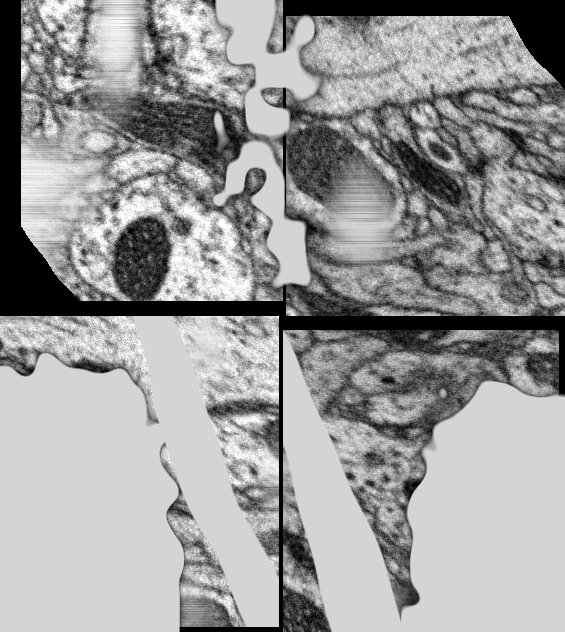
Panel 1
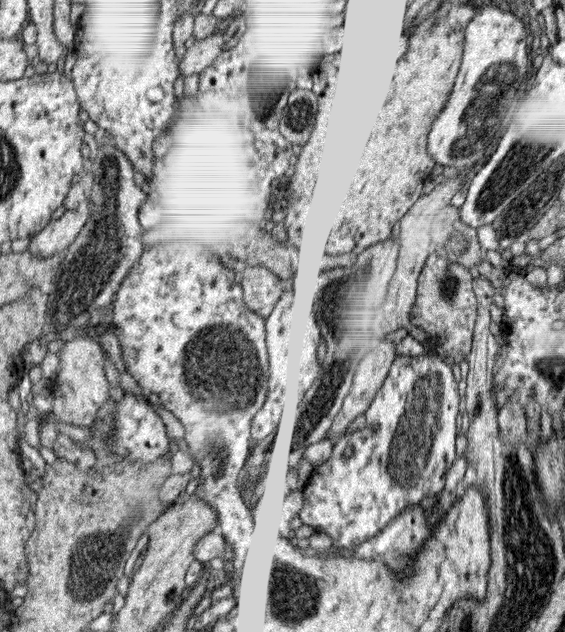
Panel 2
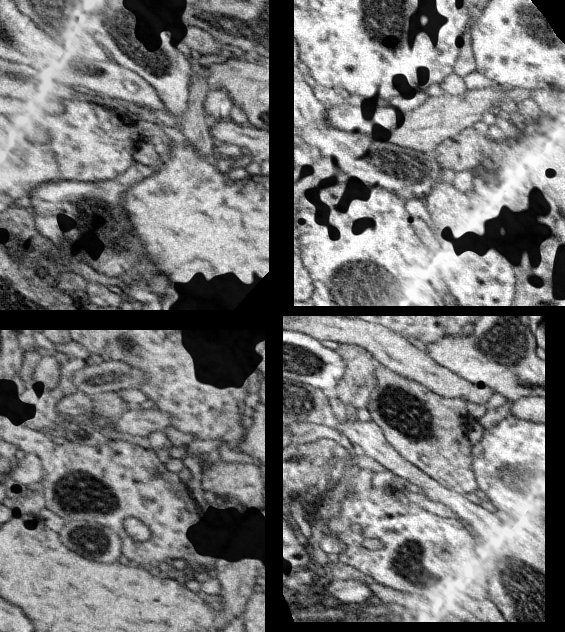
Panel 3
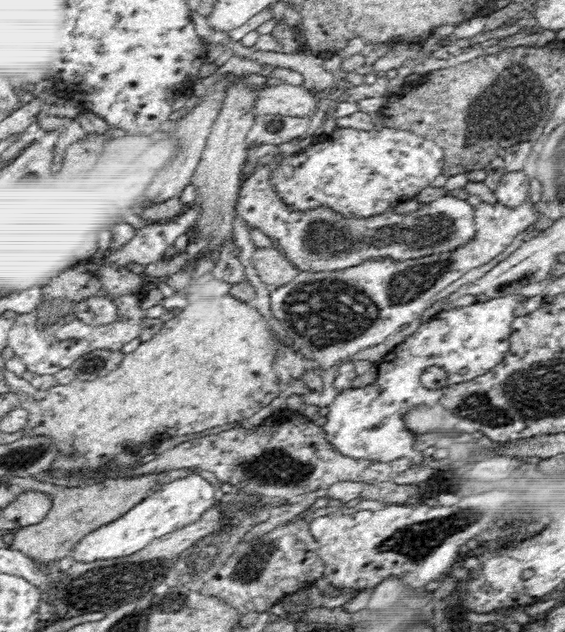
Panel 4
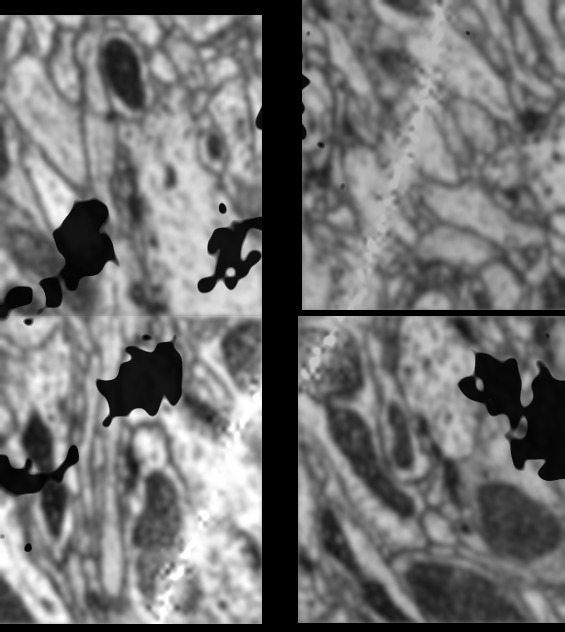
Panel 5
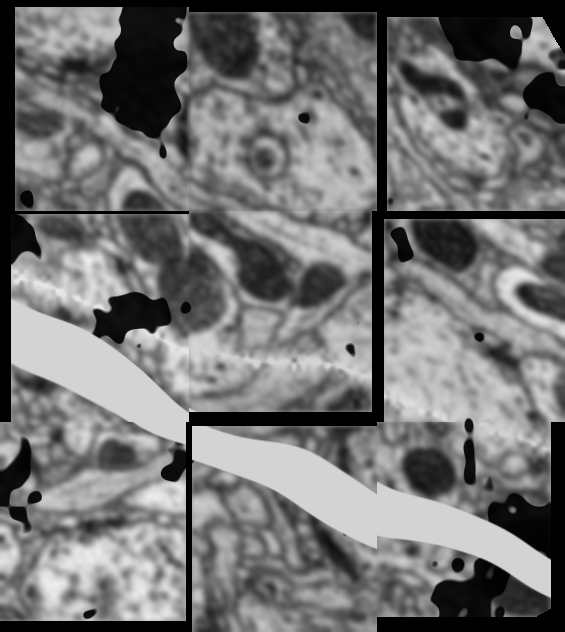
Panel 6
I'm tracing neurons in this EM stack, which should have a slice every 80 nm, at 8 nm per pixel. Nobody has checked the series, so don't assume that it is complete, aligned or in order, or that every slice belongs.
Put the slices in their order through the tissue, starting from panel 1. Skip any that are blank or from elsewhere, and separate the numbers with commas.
1, 2, 3, 6, 4, 5

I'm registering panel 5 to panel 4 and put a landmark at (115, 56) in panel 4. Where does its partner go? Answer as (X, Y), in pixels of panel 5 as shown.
(559, 148)

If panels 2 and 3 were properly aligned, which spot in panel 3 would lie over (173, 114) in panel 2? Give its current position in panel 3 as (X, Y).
(186, 444)

